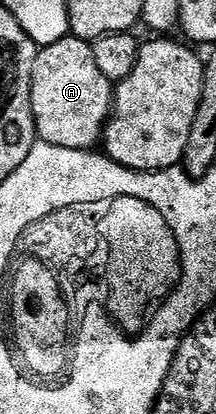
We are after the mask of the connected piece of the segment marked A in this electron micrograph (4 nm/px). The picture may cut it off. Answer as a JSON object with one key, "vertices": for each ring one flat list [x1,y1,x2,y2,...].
{"vertices":[[68,34,60,42,39,47,38,57,32,66,30,105,34,115,34,130,41,143,64,146,68,150,90,150,95,147,97,140,99,143,103,139,104,125,112,111,112,81,96,70,96,58,92,58,87,41]]}

